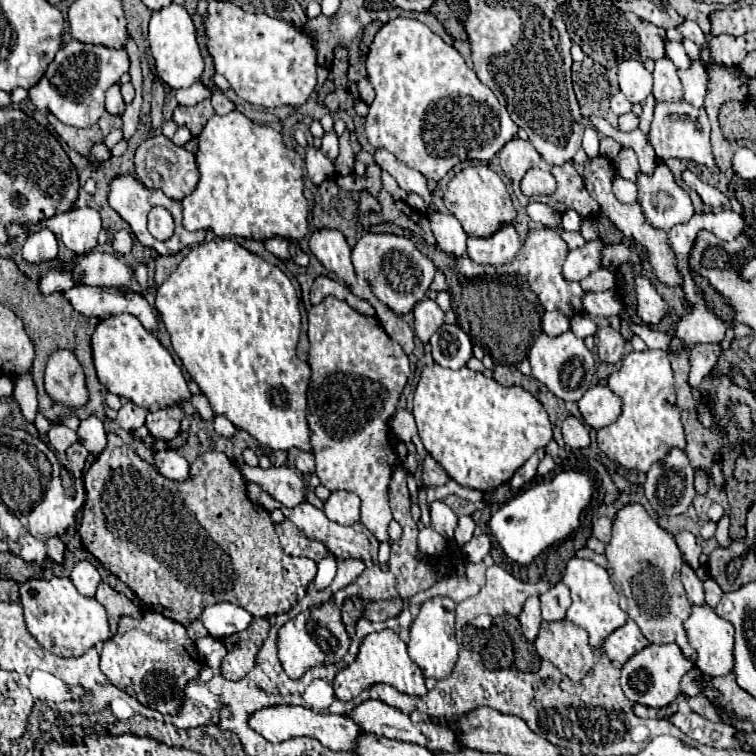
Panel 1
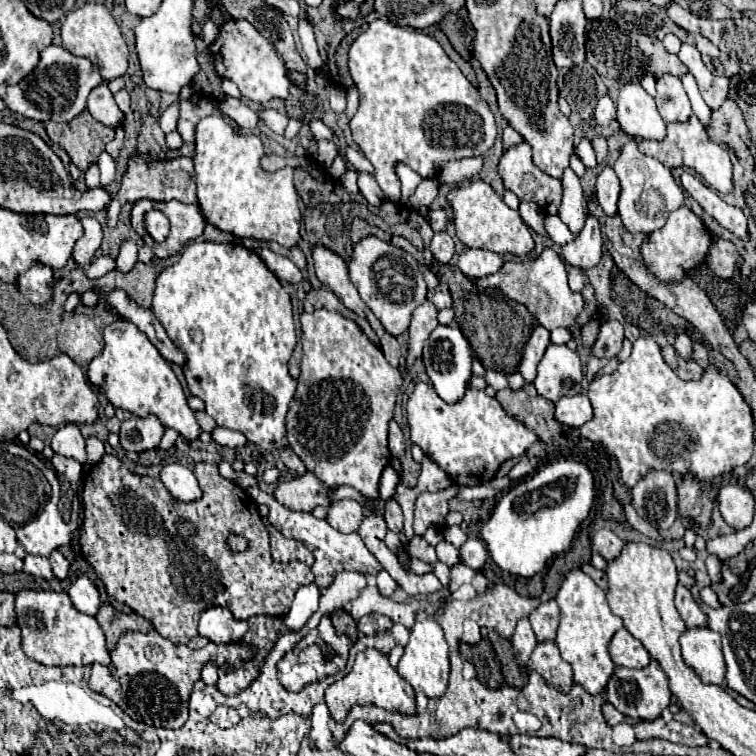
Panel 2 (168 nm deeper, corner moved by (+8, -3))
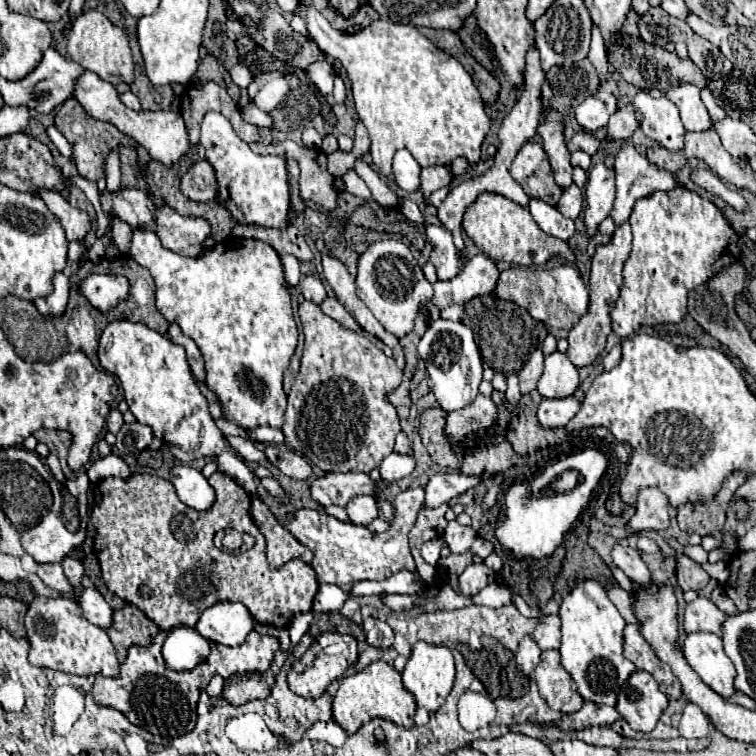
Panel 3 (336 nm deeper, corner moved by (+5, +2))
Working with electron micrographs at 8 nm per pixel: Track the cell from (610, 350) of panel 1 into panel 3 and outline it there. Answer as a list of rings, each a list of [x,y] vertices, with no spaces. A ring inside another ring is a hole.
[[[681,184],[671,192],[655,192],[651,198],[641,198],[633,208],[629,224],[633,228],[633,250],[623,268],[625,284],[621,298],[611,312],[611,328],[619,338],[631,336],[643,324],[655,326],[679,322],[687,312],[687,292],[739,258],[739,236],[727,224],[717,206],[699,194],[689,192]]]

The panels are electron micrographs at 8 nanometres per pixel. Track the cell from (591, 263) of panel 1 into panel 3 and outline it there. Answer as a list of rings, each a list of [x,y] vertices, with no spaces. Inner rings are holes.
[[[595,164],[589,170],[587,182],[587,208],[583,212],[585,234],[593,238],[597,234],[599,224],[609,216],[615,200],[615,172],[609,170],[605,164]]]

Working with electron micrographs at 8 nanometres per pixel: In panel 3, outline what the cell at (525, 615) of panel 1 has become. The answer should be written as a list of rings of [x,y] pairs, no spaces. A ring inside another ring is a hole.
[[[523,636],[519,642],[519,648],[515,652],[517,670],[521,670],[525,676],[529,676],[535,670],[535,666],[539,664],[539,656],[541,656],[541,648],[537,646],[537,642],[531,636]]]

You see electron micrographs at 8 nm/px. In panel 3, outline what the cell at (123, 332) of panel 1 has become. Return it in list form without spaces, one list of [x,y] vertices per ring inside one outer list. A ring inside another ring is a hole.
[[[115,320],[101,334],[99,362],[105,372],[113,374],[121,382],[125,402],[129,404],[133,416],[141,424],[151,426],[157,438],[165,438],[165,442],[171,444],[175,458],[189,462],[201,456],[217,456],[219,472],[231,476],[249,494],[255,494],[255,474],[229,448],[223,433],[213,422],[207,398],[195,384],[183,346],[173,344],[167,336],[143,324],[131,320]]]

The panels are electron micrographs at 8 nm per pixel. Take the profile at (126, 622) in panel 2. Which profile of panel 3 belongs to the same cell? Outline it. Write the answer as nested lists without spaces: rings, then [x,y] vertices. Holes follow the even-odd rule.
[[[131,604],[117,610],[113,614],[113,624],[107,628],[107,634],[117,650],[119,662],[123,662],[123,658],[127,656],[127,648],[131,644],[147,644],[149,638],[157,632],[159,626]]]

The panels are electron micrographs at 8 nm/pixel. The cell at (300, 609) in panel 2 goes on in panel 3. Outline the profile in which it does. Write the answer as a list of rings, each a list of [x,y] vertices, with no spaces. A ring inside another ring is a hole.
[[[299,612],[299,614],[295,614],[295,618],[289,624],[289,634],[291,634],[291,644],[293,646],[303,638],[303,634],[309,628],[311,620],[313,620],[311,612]]]

